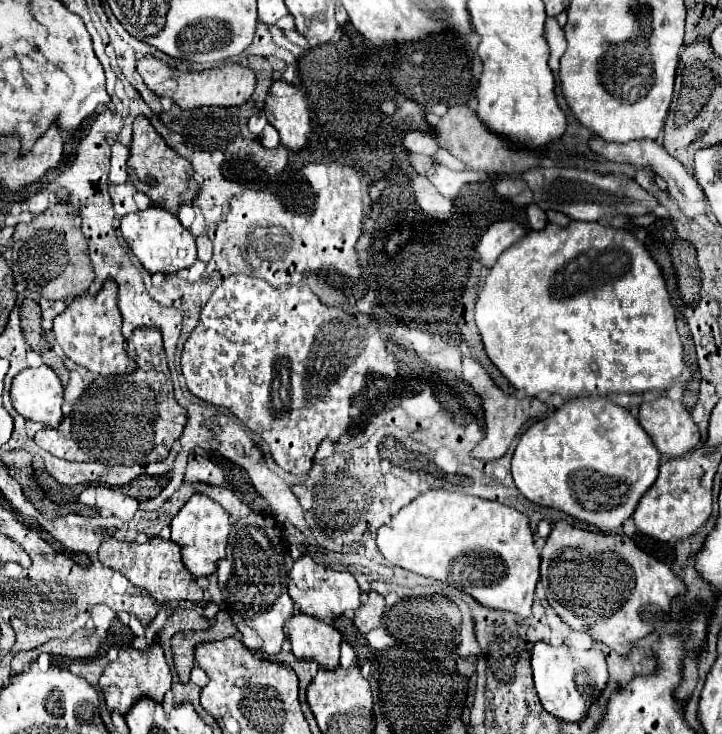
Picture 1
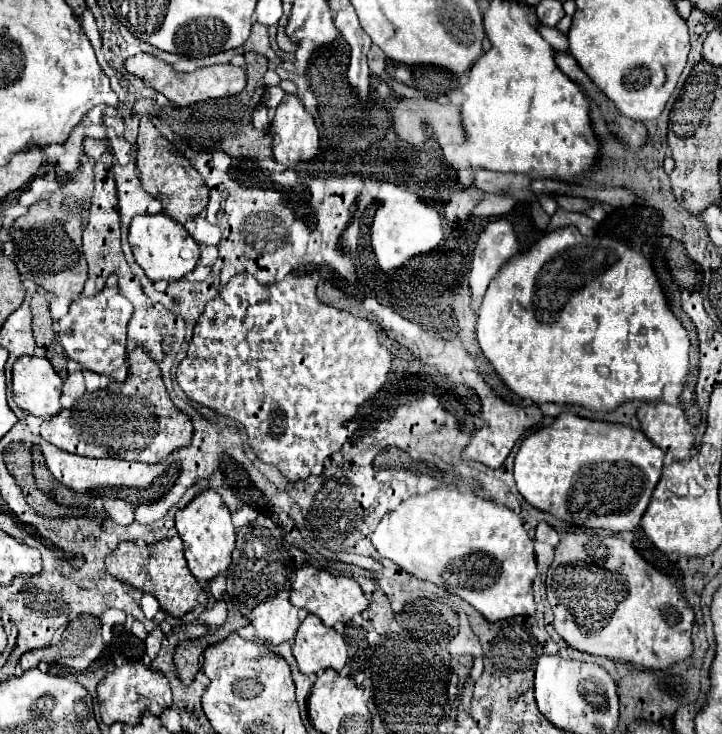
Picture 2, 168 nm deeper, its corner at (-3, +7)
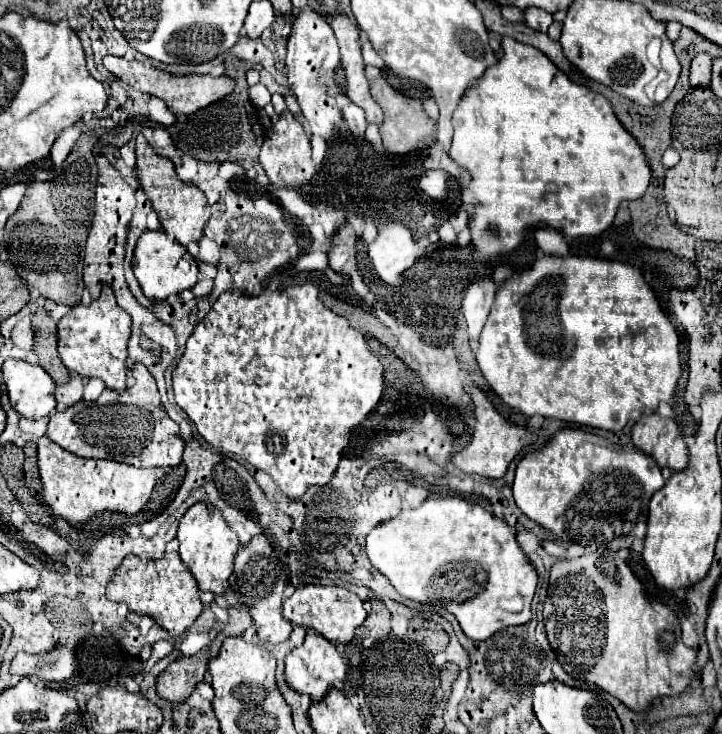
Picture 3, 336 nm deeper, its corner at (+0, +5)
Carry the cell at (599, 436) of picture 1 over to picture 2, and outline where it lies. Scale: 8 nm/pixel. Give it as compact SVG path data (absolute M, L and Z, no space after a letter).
M563 412L555 418L555 422L549 428L541 428L539 432L523 440L515 458L515 482L521 496L531 506L549 512L571 526L583 530L603 528L611 534L635 532L639 520L647 510L651 494L661 478L663 456L663 450L655 448L655 444L647 440L643 432L631 430L629 426L621 424L591 422L575 414Z

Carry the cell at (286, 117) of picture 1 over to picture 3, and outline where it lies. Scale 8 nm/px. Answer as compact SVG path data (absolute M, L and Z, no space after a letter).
M282 112L272 128L266 132L266 140L260 150L260 164L274 186L300 186L312 180L314 162L310 152L310 138L292 112Z

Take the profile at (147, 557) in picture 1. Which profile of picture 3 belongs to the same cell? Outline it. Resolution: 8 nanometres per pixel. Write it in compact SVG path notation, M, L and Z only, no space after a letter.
M168 552L162 558L150 562L142 562L138 556L128 554L114 570L106 586L106 596L116 602L126 602L128 608L138 614L152 616L156 624L168 630L172 638L180 638L190 628L190 624L202 614L202 602L198 598L196 580L180 562L178 552Z

